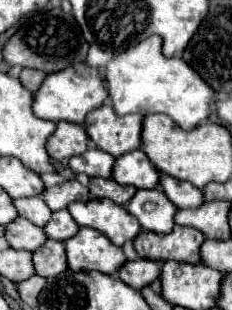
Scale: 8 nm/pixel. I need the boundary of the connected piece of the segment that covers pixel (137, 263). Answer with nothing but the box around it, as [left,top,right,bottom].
[118,259,160,289]

